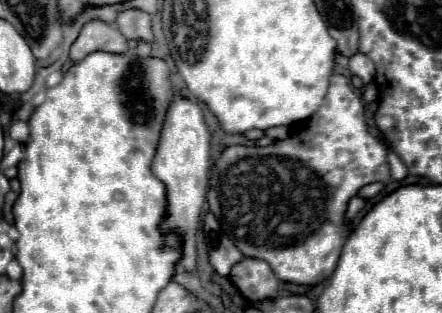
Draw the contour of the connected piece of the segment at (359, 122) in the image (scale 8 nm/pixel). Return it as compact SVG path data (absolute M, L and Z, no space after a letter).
M334 74L328 94L320 110L304 124L294 126L288 140L278 140L272 146L228 146L220 160L212 166L208 206L220 222L220 228L246 258L268 262L282 282L316 286L328 280L336 268L340 250L350 236L346 224L346 208L352 196L362 186L372 182L390 182L388 148L384 140L372 136L364 118L362 96L354 90L348 78Z

